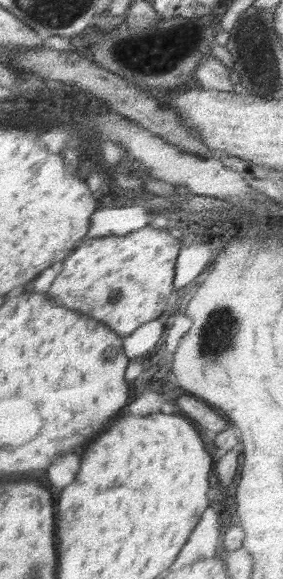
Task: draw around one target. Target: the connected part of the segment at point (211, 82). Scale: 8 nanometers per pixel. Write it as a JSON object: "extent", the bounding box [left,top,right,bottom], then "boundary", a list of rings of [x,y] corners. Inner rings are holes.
{"extent":[193,54,234,92],"boundary":[[[210,54],[197,63],[193,77],[198,79],[198,83],[204,89],[232,92],[234,85],[230,80],[229,72],[229,68]]]}

